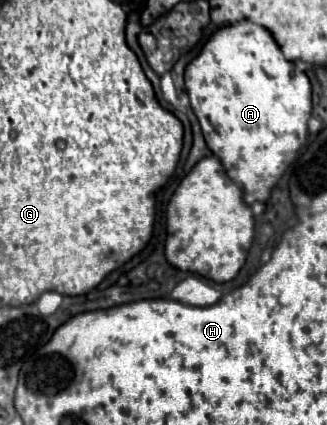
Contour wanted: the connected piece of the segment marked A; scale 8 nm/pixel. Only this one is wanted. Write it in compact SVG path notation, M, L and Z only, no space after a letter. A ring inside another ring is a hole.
M243 20L223 26L211 36L199 56L185 70L185 92L189 94L195 116L199 118L207 146L215 156L219 156L227 176L241 188L245 202L265 202L271 196L271 188L279 182L307 140L311 84L305 76L305 64L287 62L269 30Z

